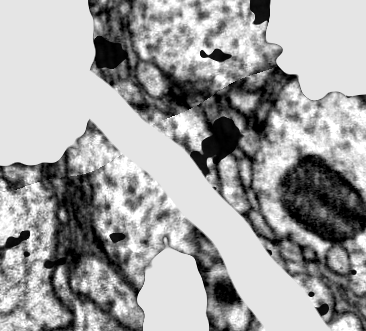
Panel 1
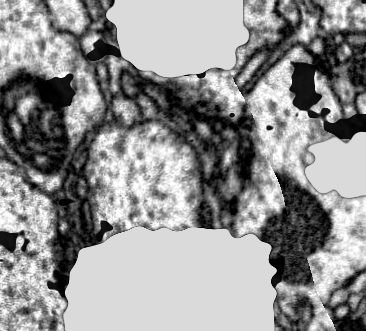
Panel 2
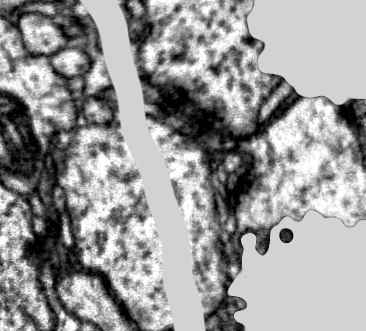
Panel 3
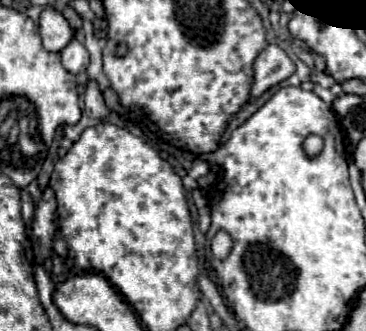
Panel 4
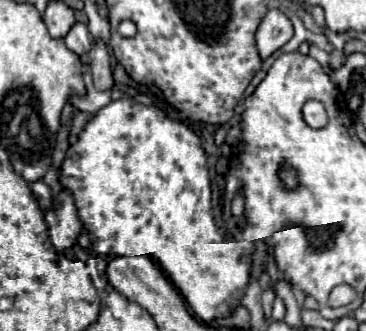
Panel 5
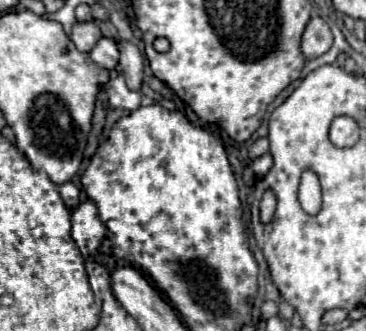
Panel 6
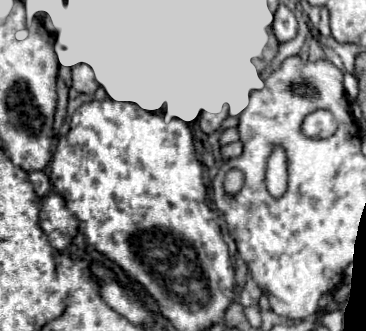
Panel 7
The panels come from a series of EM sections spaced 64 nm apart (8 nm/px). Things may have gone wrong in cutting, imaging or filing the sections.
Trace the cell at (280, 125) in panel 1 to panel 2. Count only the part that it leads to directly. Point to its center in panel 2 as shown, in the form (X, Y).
(312, 198)

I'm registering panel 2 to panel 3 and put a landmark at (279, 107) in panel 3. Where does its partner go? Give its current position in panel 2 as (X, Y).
(259, 68)

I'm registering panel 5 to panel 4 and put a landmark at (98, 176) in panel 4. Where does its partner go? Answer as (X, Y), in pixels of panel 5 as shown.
(121, 160)

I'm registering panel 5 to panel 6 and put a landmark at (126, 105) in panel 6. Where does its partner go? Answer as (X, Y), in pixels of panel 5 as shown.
(92, 102)

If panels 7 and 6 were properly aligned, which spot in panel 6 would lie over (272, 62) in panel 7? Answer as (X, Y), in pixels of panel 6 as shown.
(302, 74)

